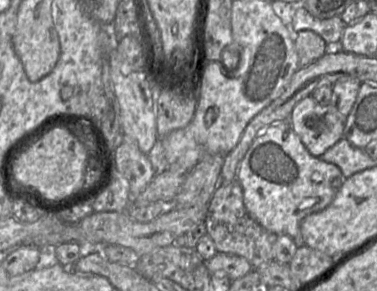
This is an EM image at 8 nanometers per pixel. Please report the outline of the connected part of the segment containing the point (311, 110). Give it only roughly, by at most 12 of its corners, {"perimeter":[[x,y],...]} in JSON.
{"perimeter":[[311,96],[287,122],[314,157],[344,138],[344,121]]}

